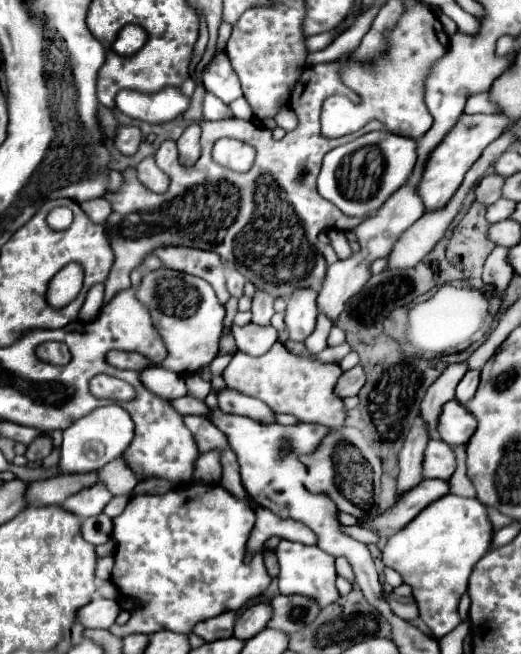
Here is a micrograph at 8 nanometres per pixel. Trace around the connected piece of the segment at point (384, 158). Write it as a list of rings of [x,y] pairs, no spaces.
[[[372,131],[326,153],[318,177],[318,193],[350,217],[372,215],[394,191],[398,191],[416,165],[416,139],[390,131]]]

